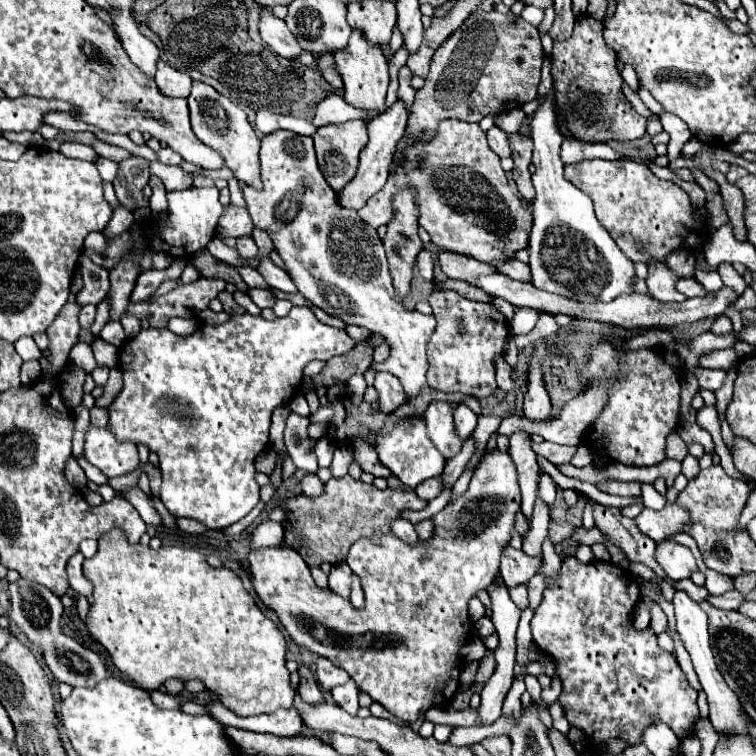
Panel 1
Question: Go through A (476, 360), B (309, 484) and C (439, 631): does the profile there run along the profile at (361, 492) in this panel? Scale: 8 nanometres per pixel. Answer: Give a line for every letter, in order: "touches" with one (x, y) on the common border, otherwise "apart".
A: apart
B: touches (313, 495)
C: touches (365, 539)

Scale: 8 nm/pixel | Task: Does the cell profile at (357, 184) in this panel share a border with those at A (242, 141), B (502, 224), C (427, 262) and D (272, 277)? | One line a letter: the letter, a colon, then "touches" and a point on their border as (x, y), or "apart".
A: apart
B: touches (373, 194)
C: apart
D: apart

